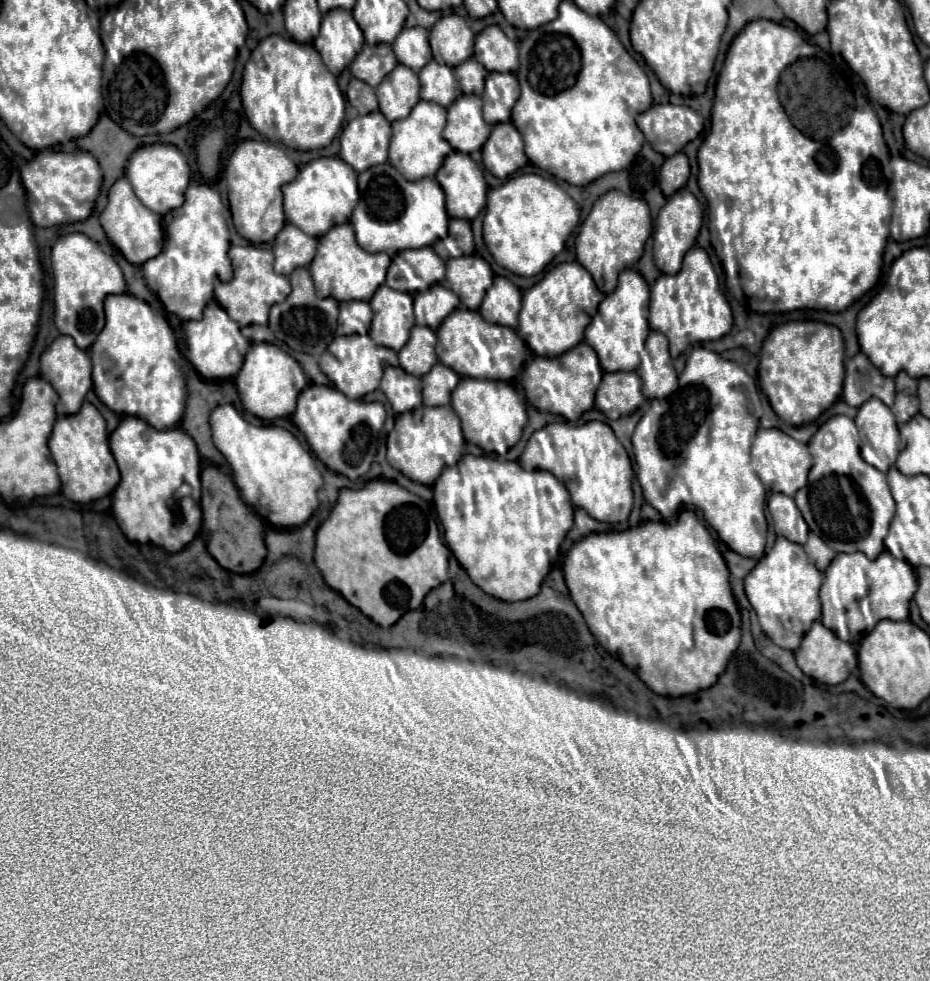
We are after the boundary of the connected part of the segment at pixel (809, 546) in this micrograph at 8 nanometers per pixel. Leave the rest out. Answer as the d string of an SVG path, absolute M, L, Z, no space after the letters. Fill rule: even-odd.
M814 534L808 536L808 542L804 544L804 550L806 550L808 558L816 564L816 568L822 570L822 572L828 568L828 564L830 564L832 558L836 556L836 552L834 552L832 548L828 548L822 538L818 538L818 536L814 536Z

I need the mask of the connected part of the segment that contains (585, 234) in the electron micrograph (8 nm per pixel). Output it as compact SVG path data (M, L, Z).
M612 190L596 200L592 212L582 222L576 238L578 262L594 276L596 286L610 294L616 288L618 274L626 268L634 268L644 252L644 244L652 232L650 208L642 198L632 198L620 190Z

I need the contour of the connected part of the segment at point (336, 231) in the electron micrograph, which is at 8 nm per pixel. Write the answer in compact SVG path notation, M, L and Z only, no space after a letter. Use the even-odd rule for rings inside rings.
M346 222L330 228L330 232L320 238L318 252L310 264L310 274L314 276L318 296L330 296L338 302L370 300L370 296L374 296L374 292L384 284L388 266L390 266L390 256L384 252L370 254L362 250L354 238L354 228Z

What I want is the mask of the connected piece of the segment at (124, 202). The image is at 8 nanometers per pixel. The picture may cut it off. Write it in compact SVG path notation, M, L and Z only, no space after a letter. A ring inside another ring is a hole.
M120 178L114 182L108 194L108 206L100 214L100 224L108 236L108 240L124 254L130 264L144 264L146 260L158 256L164 244L164 230L162 230L162 216L150 212L136 196L128 182L128 178Z

